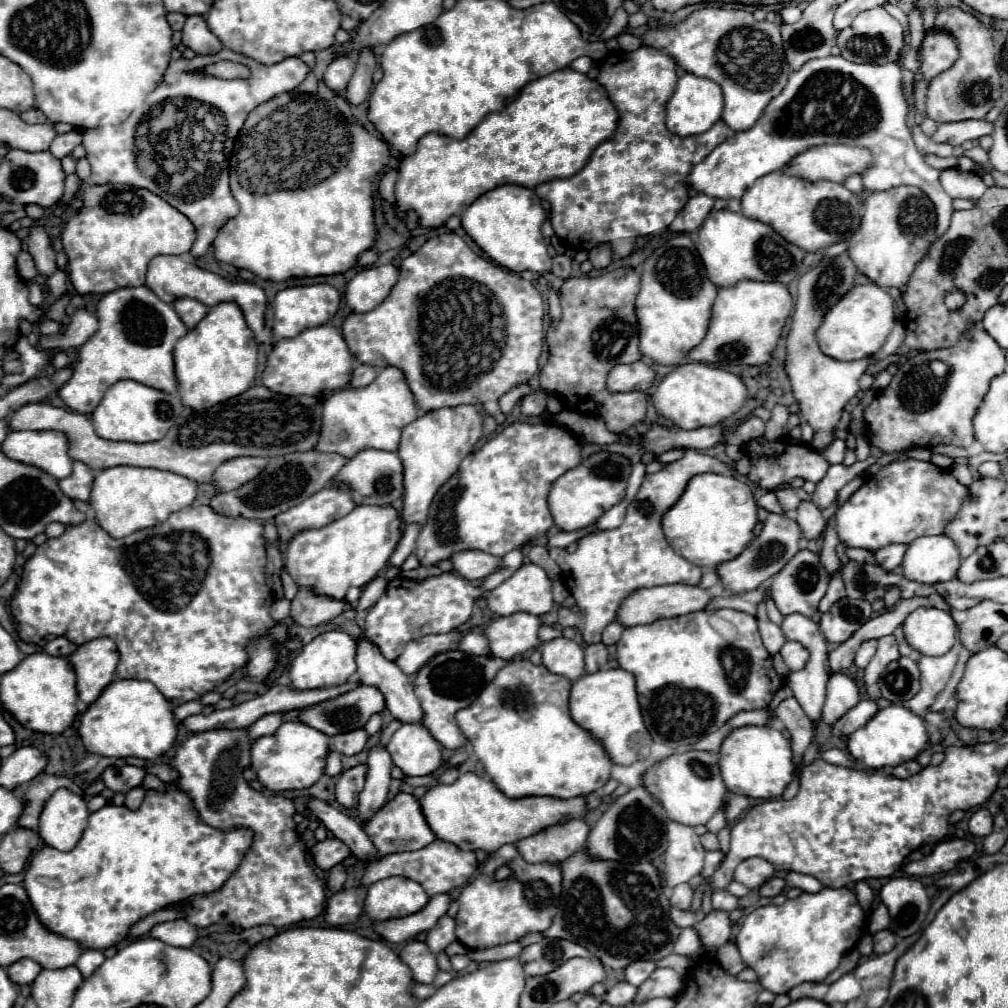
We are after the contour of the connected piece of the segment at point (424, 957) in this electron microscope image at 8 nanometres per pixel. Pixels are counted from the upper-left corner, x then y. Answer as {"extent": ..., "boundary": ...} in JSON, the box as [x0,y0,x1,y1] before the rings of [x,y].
{"extent":[401,941,437,983],"boundary":[[[409,941],[401,953],[401,961],[409,965],[413,973],[413,981],[417,983],[431,983],[435,973],[437,973],[437,963],[435,955],[429,951],[429,947],[423,941]]]}

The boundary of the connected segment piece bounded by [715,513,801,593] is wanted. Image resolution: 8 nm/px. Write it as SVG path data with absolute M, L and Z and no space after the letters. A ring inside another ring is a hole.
M769 513L759 537L755 537L743 549L741 555L737 555L731 561L719 563L715 567L723 589L731 591L731 593L745 593L745 591L757 589L761 583L765 583L767 579L771 579L773 575L777 575L785 567L785 563L799 551L799 541L801 541L801 529L797 527L793 517L789 517L785 513L781 513L781 515ZM757 555L759 555L759 559L757 559Z

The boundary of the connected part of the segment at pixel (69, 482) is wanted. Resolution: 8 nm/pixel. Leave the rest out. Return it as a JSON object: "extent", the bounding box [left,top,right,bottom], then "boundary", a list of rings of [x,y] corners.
{"extent":[57,461,93,501],"boundary":[[[81,461],[73,463],[73,471],[71,471],[69,477],[57,481],[57,485],[61,487],[61,491],[67,497],[81,499],[81,501],[89,501],[91,483],[93,483],[93,471],[85,463],[81,463]]]}

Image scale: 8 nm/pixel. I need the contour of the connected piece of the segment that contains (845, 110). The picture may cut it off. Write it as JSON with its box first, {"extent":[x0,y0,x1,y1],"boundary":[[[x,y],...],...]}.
{"extent":[687,57,955,239],"boundary":[[[843,57],[811,59],[799,71],[789,75],[785,89],[765,107],[761,119],[755,123],[753,129],[739,131],[727,141],[723,141],[721,145],[717,145],[701,163],[697,163],[691,169],[691,173],[687,175],[687,181],[693,185],[693,189],[699,189],[711,197],[721,197],[721,199],[741,197],[759,177],[779,171],[795,155],[803,153],[813,145],[825,145],[825,143],[843,143],[843,145],[857,145],[857,147],[869,149],[869,153],[873,155],[873,163],[861,173],[861,179],[867,191],[885,191],[897,185],[915,185],[923,189],[937,209],[935,239],[945,235],[951,223],[951,215],[955,211],[953,199],[943,191],[939,181],[939,171],[929,167],[923,161],[921,153],[917,151],[911,139],[911,131],[907,127],[907,101],[903,95],[903,67],[897,63],[857,65]]]}

